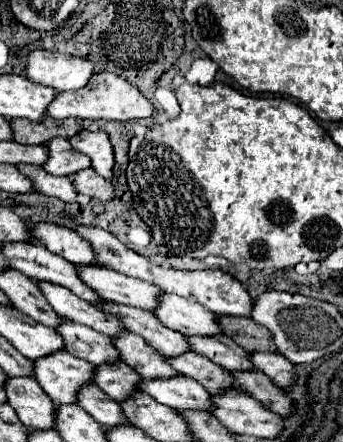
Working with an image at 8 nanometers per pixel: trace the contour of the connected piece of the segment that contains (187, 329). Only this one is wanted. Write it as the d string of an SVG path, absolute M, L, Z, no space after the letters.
M163 293L161 305L153 313L163 321L163 325L183 333L185 337L221 335L217 317L211 311L203 309L203 305L197 305L195 301L185 301L179 295Z

